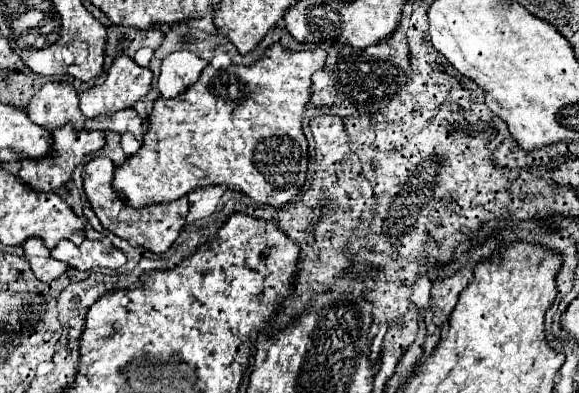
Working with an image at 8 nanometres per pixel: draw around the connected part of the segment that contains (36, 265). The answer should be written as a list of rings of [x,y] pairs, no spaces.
[[[38,237],[26,239],[26,243],[22,243],[22,249],[24,249],[24,257],[30,263],[30,269],[44,283],[54,281],[56,277],[60,277],[62,273],[68,271],[66,263],[56,261],[56,259],[50,257],[50,251],[42,243],[42,239],[38,239]]]

